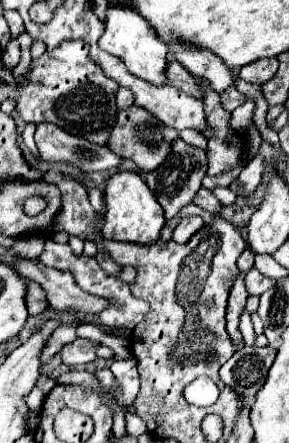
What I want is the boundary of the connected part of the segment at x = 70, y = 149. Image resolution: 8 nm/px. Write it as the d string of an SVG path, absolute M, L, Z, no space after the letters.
M48 122L36 126L36 146L42 160L72 164L84 174L112 172L122 162L122 158L110 152L106 146L90 144L80 136L70 136L66 130Z

